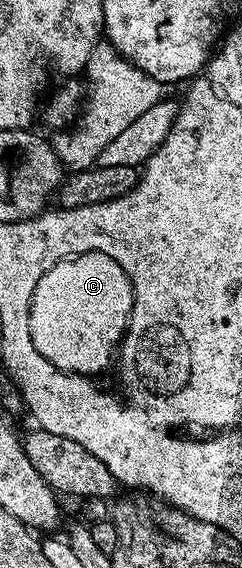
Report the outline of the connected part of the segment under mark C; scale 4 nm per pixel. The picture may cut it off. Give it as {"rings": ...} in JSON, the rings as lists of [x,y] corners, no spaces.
{"rings":[[[108,254],[105,258],[89,255],[88,258],[80,258],[80,262],[64,260],[64,266],[52,264],[56,270],[52,269],[52,274],[48,274],[44,282],[40,282],[36,298],[27,298],[26,320],[23,321],[22,328],[27,331],[28,338],[32,338],[31,346],[40,346],[38,357],[41,360],[47,356],[50,364],[57,366],[65,374],[97,376],[111,362],[113,365],[120,341],[128,332],[128,319],[133,308],[132,282],[122,264],[118,264],[118,260],[110,260]]]}

